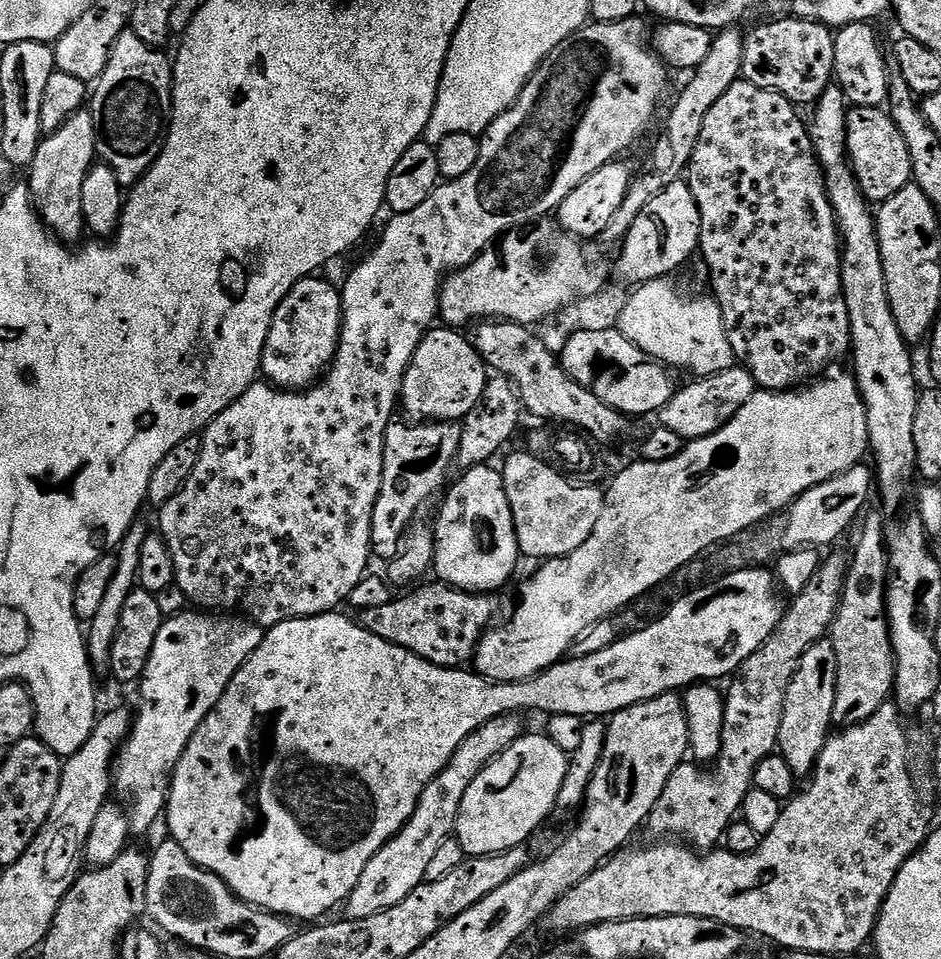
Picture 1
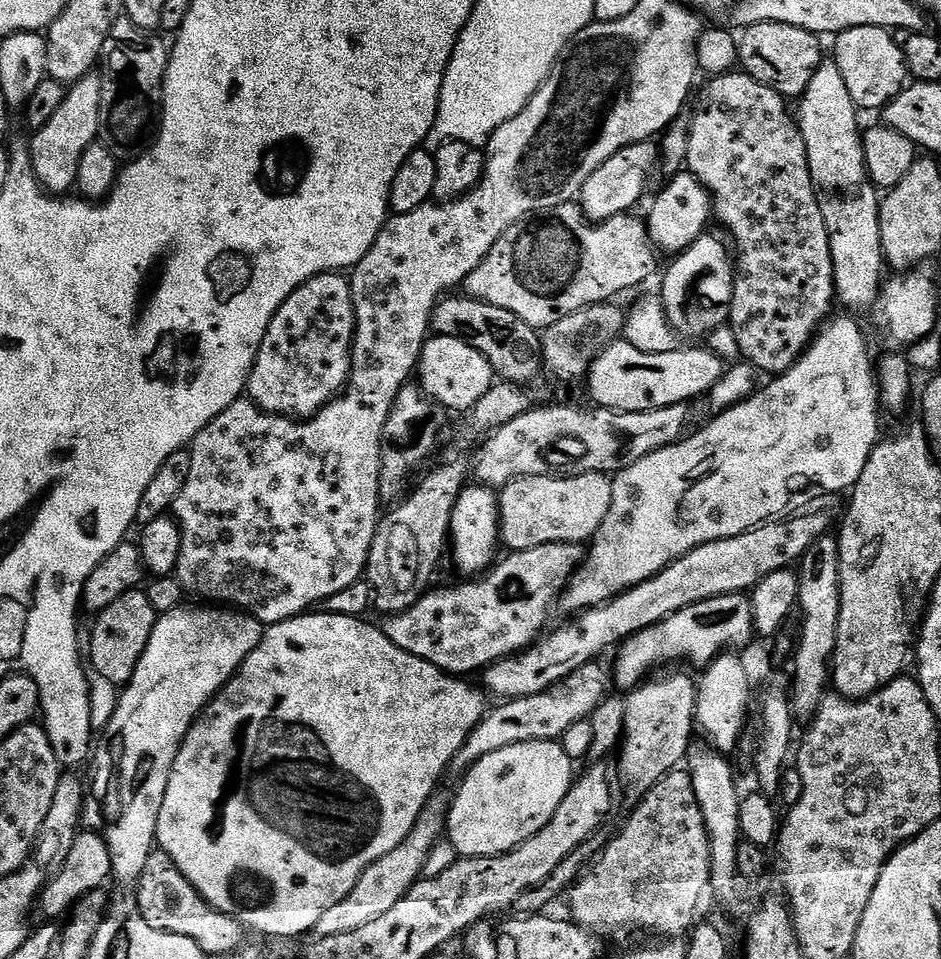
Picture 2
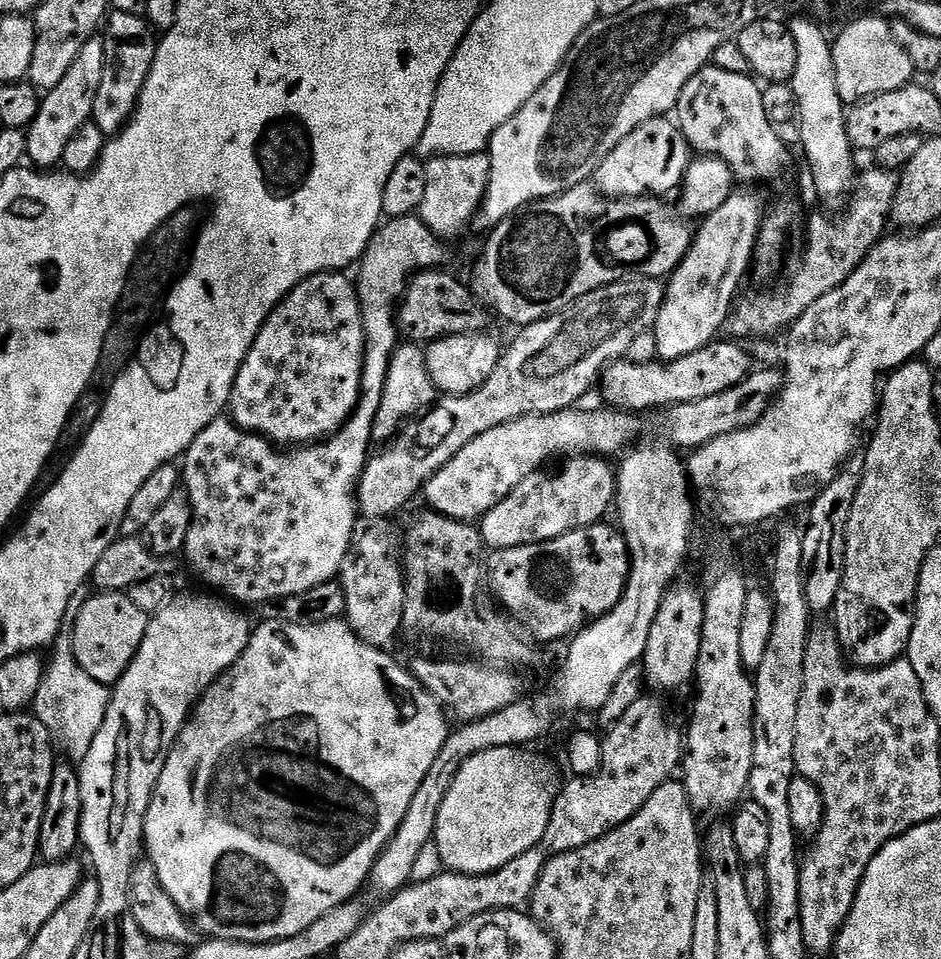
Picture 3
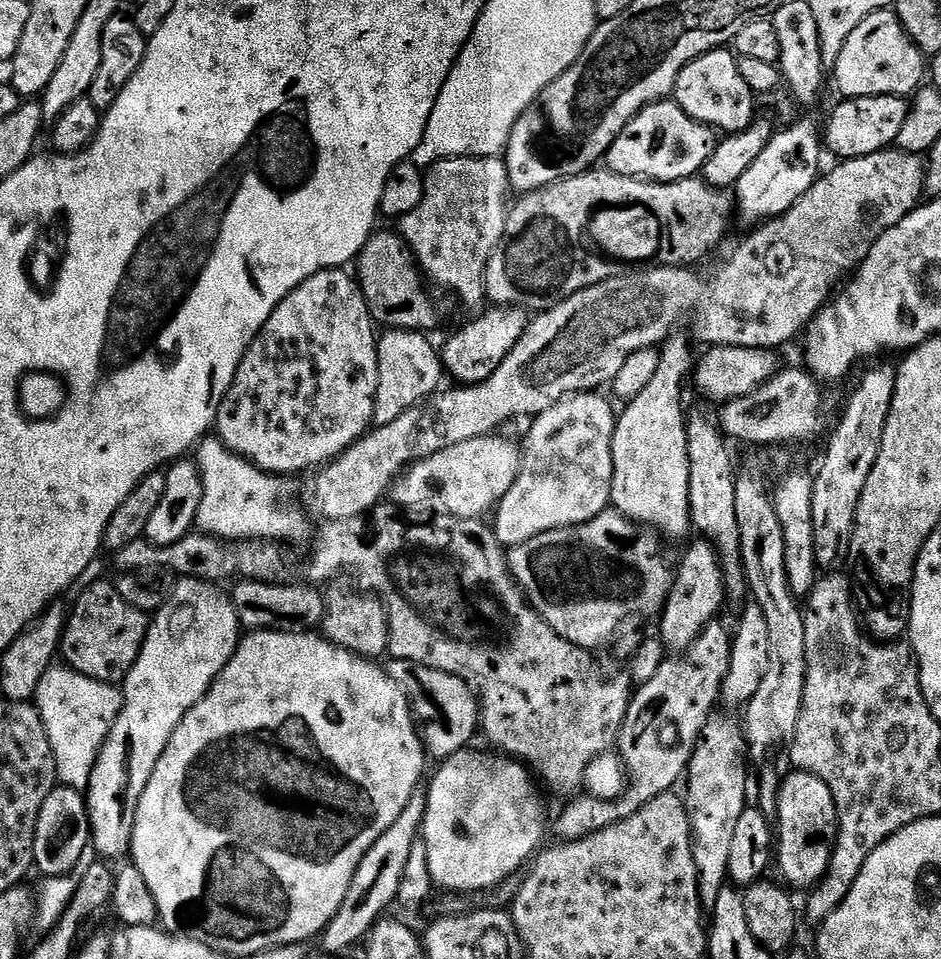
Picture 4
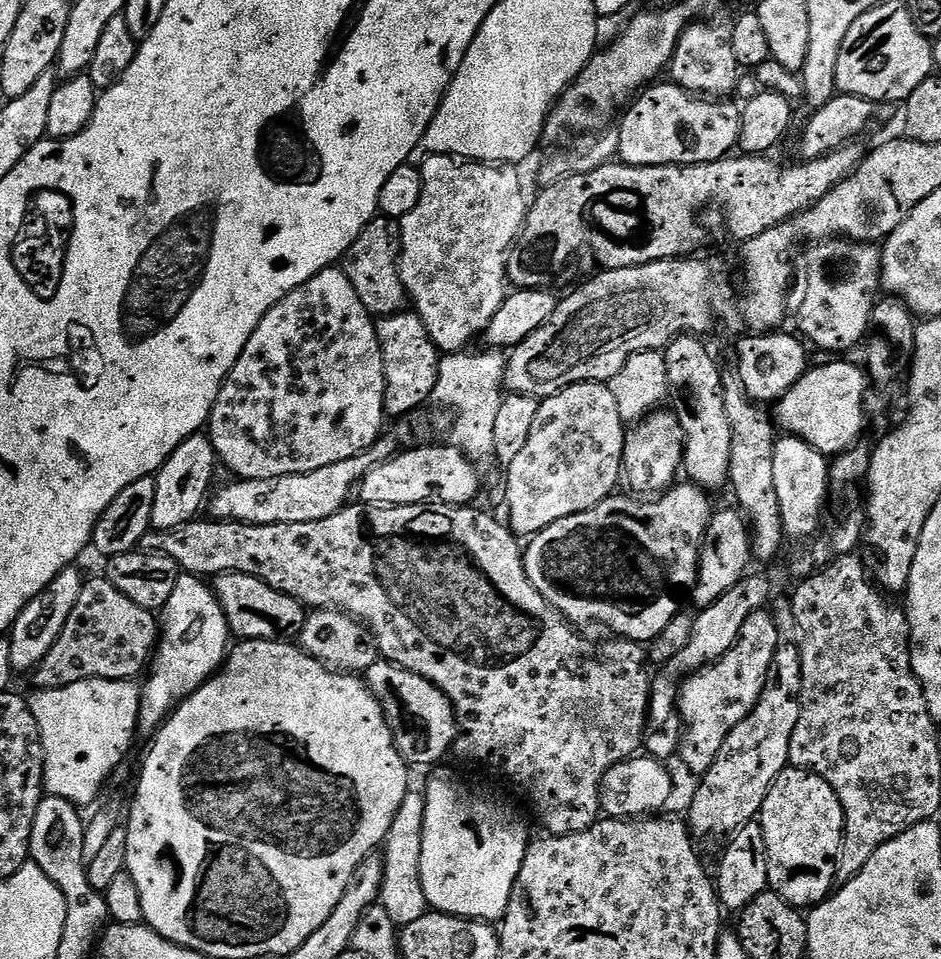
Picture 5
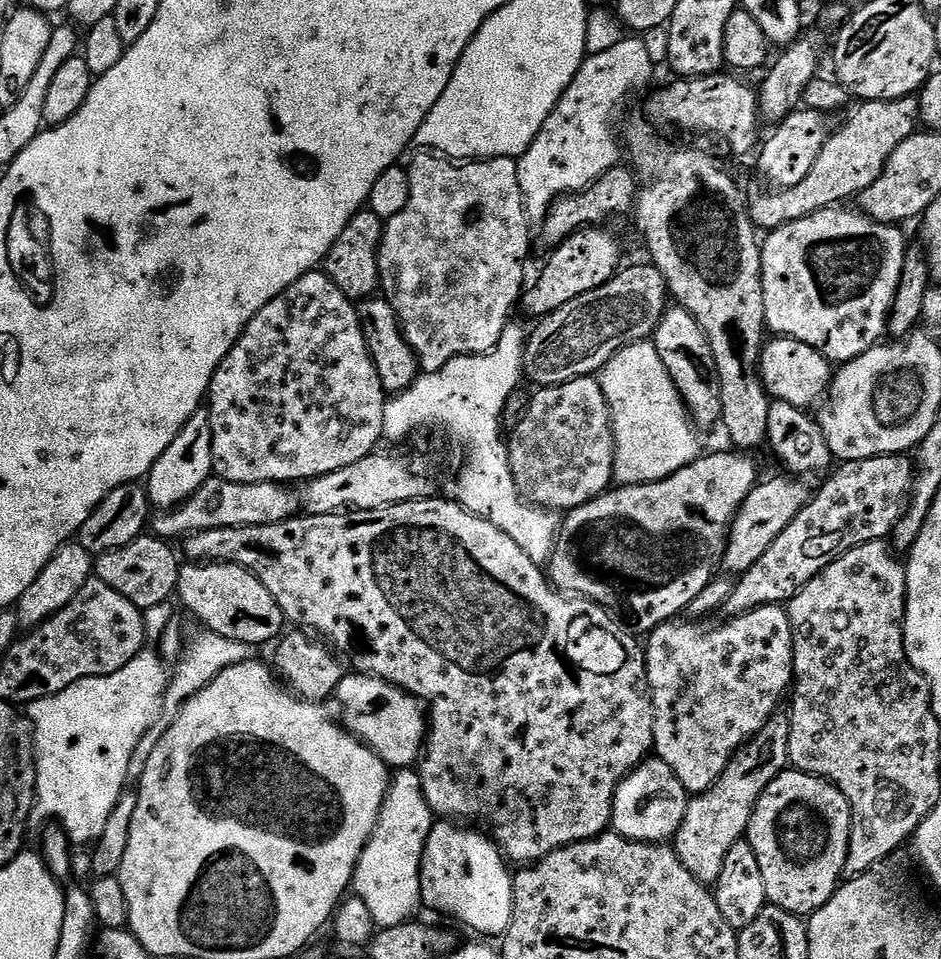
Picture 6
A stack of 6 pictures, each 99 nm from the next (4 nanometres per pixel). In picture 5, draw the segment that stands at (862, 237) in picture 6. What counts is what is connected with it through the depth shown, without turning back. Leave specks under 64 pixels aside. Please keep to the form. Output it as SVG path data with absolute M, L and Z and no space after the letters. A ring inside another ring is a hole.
M839 238L813 243L803 253L804 297L800 300L796 324L800 327L799 335L809 345L817 344L828 352L836 352L832 354L844 354L847 348L859 345L867 337L872 311L882 292L881 259L881 249L875 243L858 244Z

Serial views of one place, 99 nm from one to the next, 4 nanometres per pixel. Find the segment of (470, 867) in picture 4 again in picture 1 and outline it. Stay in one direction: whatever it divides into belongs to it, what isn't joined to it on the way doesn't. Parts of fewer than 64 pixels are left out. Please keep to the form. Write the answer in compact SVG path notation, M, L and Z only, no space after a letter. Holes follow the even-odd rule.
M525 734L508 747L504 753L484 767L482 774L470 782L462 798L462 810L456 819L455 839L459 840L462 850L469 857L495 856L511 848L519 848L540 828L540 823L552 816L555 799L566 777L569 753L563 752L547 734L531 736Z

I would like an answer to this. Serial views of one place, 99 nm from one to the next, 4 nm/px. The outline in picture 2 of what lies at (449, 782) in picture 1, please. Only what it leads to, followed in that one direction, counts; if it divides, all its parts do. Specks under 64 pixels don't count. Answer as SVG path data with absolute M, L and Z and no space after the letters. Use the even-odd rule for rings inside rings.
M433 795L428 801L423 814L418 818L414 830L410 830L408 837L394 850L390 850L390 854L378 858L378 862L369 866L362 874L362 878L358 878L354 890L350 890L350 894L346 894L346 898L342 898L338 906L330 906L330 910L326 910L322 918L318 918L314 929L317 937L330 938L334 934L350 934L350 930L358 930L370 922L375 922L377 918L382 918L382 914L386 914L386 910L394 910L394 906L398 906L398 902L403 900L415 886L416 881L424 876L424 863L428 851L446 832L450 800L447 795L445 797L440 795Z

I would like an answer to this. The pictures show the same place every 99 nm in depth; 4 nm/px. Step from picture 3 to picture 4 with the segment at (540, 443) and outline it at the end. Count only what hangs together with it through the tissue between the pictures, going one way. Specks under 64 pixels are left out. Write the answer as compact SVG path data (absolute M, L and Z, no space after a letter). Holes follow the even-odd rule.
M493 434L490 436L479 436L478 438L470 438L470 442L458 442L458 446L450 446L446 450L438 450L438 454L430 454L430 458L419 460L416 464L410 464L399 476L396 477L395 484L390 489L390 500L393 505L399 506L405 510L419 510L421 512L435 512L437 516L457 516L458 518L466 518L467 520L478 520L488 515L500 503L501 498L506 494L506 490L510 490L510 486L514 486L514 478L518 478L520 473L521 449L512 440L500 436L504 434Z

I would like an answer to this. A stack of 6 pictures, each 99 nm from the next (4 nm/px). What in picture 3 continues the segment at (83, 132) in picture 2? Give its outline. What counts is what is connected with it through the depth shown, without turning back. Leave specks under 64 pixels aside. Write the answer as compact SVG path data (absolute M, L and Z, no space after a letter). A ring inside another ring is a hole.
M94 38L90 42L86 42L86 46L82 46L82 54L78 54L78 58L74 58L74 66L70 66L70 70L66 70L66 78L62 78L62 82L58 82L58 86L54 86L54 90L43 93L38 118L34 118L34 122L26 129L28 138L26 156L29 161L33 160L31 163L37 169L55 169L52 167L63 161L70 138L74 138L74 134L78 134L78 130L82 130L82 126L89 124L94 110L94 98L98 98L98 86L102 86L102 74L105 70L106 50L104 49L104 41L100 38Z

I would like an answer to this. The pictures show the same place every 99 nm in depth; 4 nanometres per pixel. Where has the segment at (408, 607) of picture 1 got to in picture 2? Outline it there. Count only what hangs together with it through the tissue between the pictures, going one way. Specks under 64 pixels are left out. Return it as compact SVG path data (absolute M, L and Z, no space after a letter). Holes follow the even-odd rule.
M547 544L512 552L505 560L497 559L483 574L465 579L465 584L457 588L433 587L404 612L385 615L382 627L386 638L390 638L398 650L406 650L406 654L414 654L414 658L422 658L450 676L471 677L471 672L479 673L497 660L515 656L536 643L541 633L549 627L548 615L552 607L557 607L565 586L573 572L584 563L585 555L585 549L579 544Z

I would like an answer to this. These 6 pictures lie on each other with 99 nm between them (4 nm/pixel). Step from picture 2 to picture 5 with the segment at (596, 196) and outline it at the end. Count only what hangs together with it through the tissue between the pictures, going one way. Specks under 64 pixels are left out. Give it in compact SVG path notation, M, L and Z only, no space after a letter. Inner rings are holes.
M660 83L645 87L619 117L616 151L623 163L635 168L709 164L725 159L731 153L728 151L739 145L739 107L728 104L732 102L724 98L701 98L682 90L674 83Z

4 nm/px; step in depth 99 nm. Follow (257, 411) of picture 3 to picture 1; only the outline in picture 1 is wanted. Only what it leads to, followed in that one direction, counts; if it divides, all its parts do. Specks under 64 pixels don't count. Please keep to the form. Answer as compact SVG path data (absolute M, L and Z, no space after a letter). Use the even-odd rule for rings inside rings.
M313 274L300 280L282 298L272 319L270 334L264 347L265 357L276 356L275 387L285 390L311 388L332 366L340 348L340 327L344 321L341 289Z

